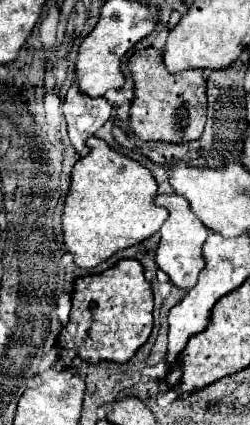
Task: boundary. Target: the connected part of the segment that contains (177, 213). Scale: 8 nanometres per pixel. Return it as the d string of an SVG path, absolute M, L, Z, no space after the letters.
M173 193L173 195L157 195L155 201L169 211L169 217L161 227L161 243L157 247L155 261L157 261L159 269L165 271L171 277L171 283L175 287L191 289L197 283L199 273L205 267L205 259L203 259L201 249L203 249L203 245L205 245L205 241L209 237L209 229L191 211L191 205L183 195L177 195L177 193Z

